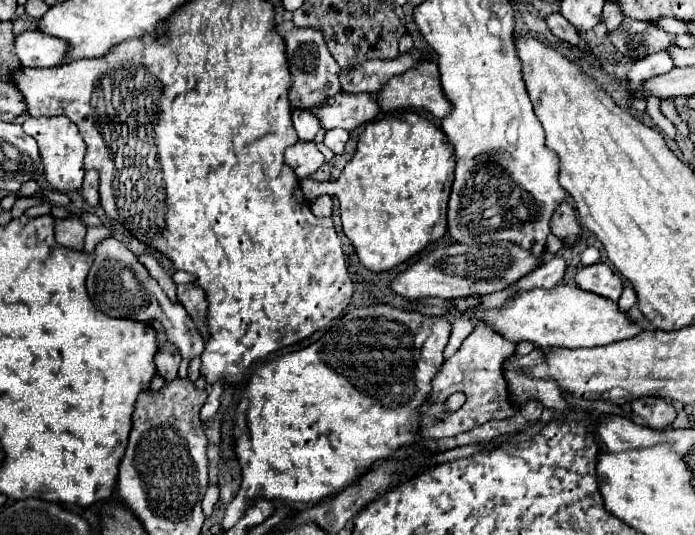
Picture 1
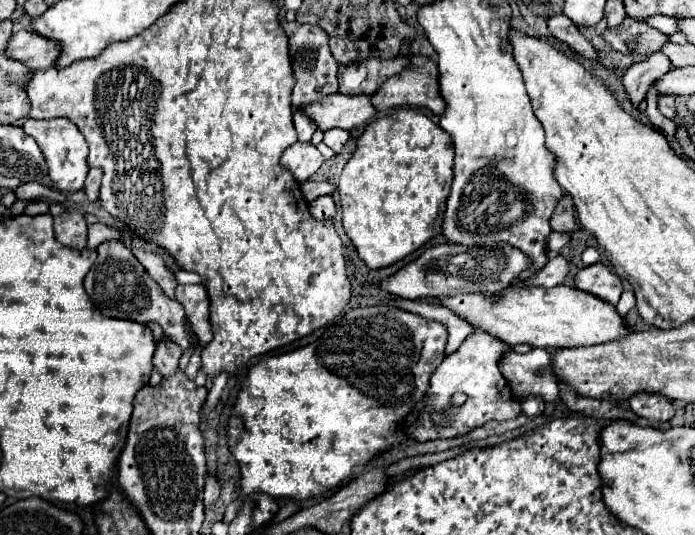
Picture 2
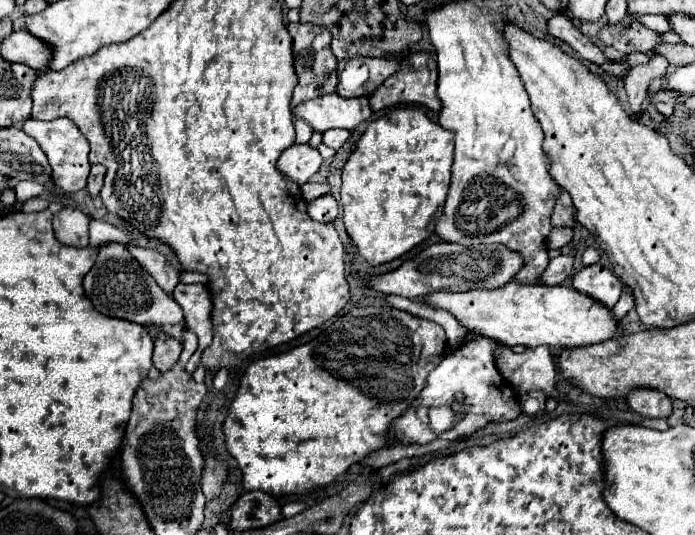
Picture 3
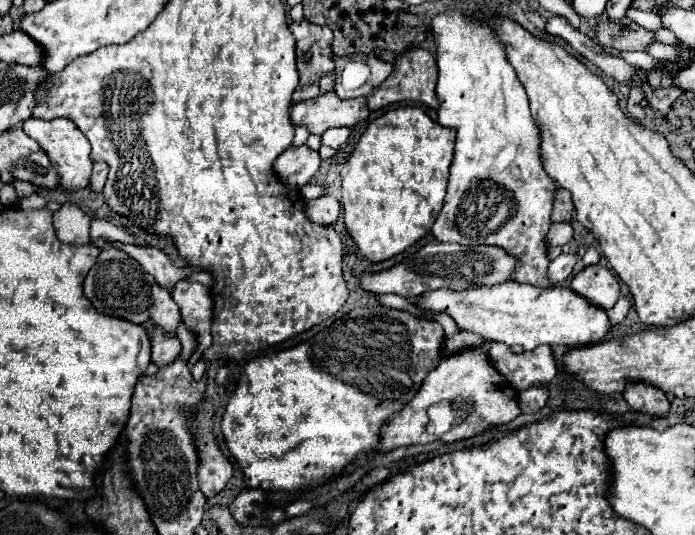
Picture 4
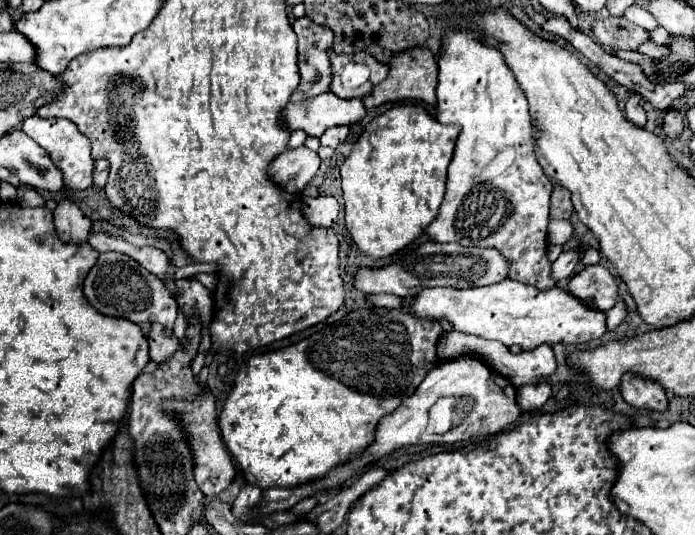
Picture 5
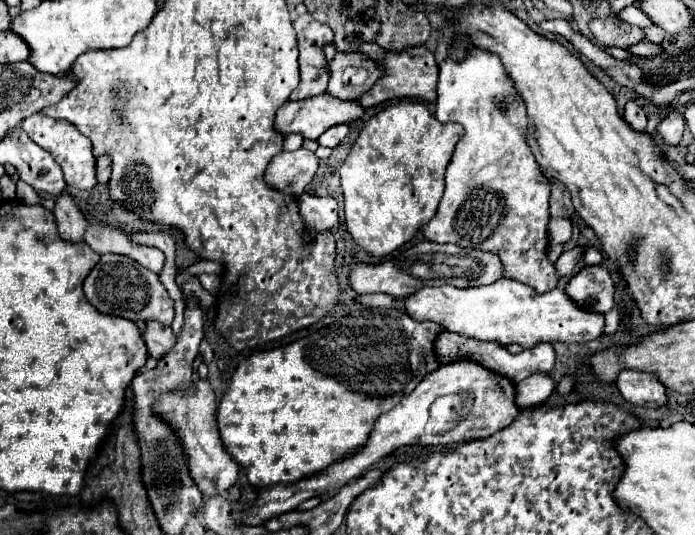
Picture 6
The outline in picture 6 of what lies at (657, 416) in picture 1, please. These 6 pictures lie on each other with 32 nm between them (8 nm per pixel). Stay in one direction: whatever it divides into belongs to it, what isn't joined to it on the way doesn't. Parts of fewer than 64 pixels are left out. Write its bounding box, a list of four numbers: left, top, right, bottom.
[616,370,666,408]

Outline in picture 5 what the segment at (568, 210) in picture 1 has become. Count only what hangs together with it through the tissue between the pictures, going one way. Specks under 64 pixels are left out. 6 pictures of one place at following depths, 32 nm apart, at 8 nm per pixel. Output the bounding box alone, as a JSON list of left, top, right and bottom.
[550,184,574,220]

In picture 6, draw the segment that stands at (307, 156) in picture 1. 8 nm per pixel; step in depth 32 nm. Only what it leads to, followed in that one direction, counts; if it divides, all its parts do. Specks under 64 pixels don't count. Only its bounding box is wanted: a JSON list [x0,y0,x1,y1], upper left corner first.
[264,148,318,196]

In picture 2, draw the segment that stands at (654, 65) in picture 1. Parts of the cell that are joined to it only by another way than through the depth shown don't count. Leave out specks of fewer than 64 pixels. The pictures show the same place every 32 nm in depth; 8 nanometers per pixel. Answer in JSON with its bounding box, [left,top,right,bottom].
[622,52,672,106]

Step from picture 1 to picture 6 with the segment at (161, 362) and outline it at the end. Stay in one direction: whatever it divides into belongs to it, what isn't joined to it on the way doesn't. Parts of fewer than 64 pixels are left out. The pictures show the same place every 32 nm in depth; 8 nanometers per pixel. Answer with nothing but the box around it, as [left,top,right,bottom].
[144,322,176,360]

